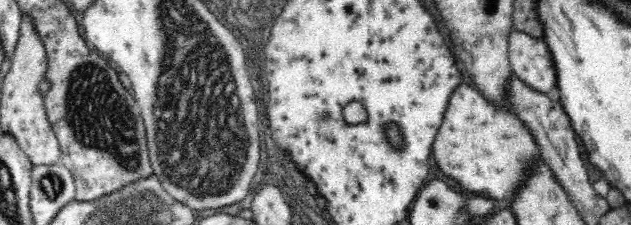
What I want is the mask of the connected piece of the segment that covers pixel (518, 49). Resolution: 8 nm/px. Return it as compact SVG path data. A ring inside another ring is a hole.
M512 30L508 37L508 60L512 71L527 85L541 93L556 95L556 61L544 38Z

